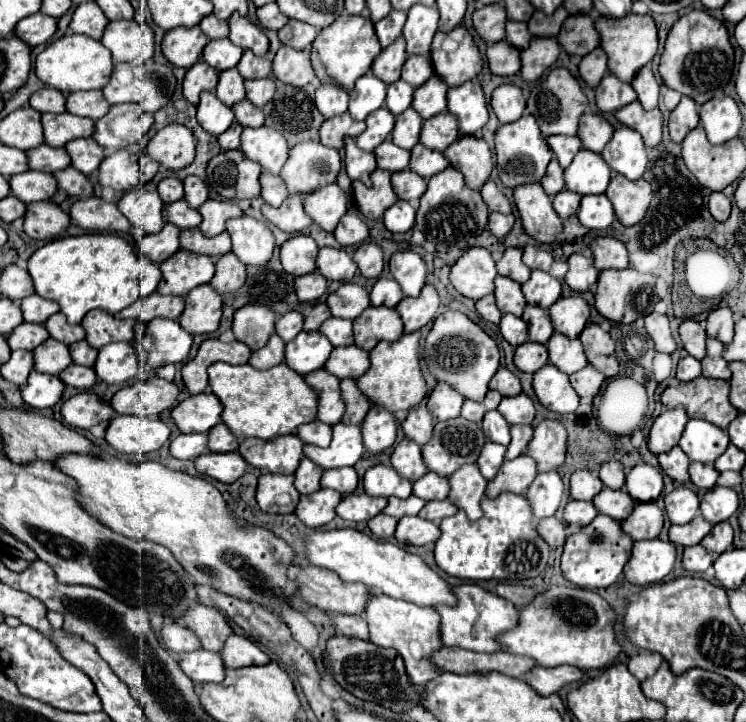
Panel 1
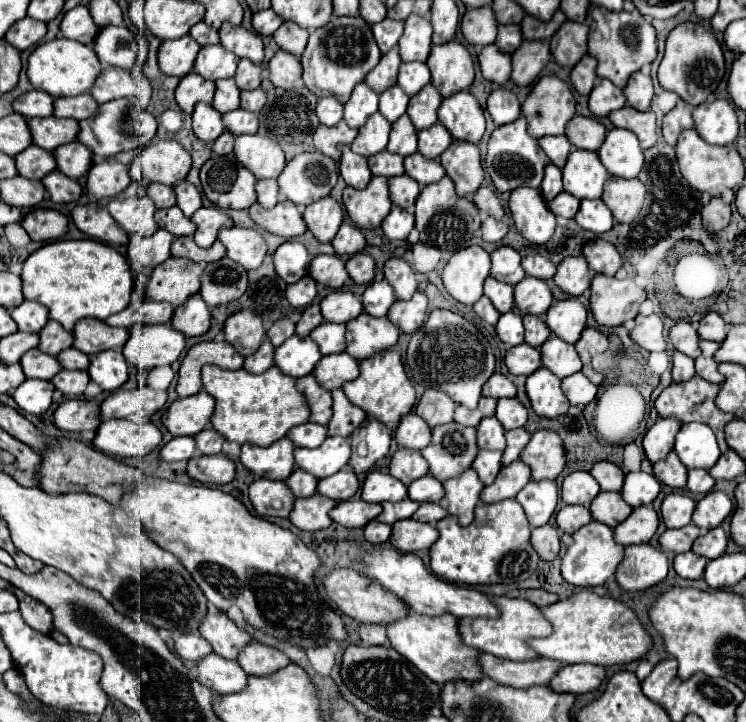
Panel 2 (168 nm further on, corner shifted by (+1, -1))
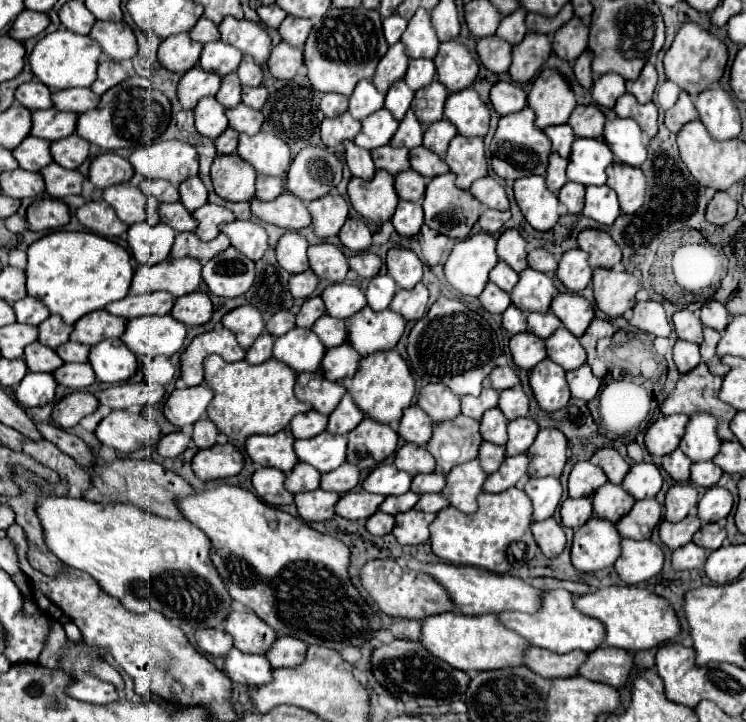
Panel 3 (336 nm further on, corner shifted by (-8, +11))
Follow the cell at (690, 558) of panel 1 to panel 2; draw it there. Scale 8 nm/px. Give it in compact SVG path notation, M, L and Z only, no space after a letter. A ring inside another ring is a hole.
M685 552L685 554L677 554L673 560L673 568L677 572L677 576L687 578L687 580L697 580L703 576L703 570L707 566L707 558L695 554L695 552Z

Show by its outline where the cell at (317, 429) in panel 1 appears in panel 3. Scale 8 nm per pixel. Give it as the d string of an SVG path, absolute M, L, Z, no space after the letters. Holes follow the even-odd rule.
M310 410L306 414L296 414L296 418L290 422L290 430L296 438L314 438L316 434L324 432L328 426L328 416Z

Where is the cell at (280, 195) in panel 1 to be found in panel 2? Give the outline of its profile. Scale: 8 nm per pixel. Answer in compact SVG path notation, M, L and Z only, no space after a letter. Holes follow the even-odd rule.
M259 180L255 184L257 190L257 202L263 208L273 208L279 202L279 192L277 192L277 180Z

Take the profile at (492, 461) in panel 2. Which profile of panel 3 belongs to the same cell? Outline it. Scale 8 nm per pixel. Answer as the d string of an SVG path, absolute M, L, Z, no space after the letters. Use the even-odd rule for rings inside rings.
M482 442L478 460L480 460L486 474L496 472L500 468L500 464L504 462L504 458L506 458L506 448L504 446L496 446L492 442Z

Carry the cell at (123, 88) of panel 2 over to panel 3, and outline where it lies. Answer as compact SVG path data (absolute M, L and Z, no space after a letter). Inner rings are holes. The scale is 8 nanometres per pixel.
M104 60L98 66L98 78L96 82L90 86L96 94L104 94L108 88L124 82L128 78L128 72L122 68L120 62L116 60Z

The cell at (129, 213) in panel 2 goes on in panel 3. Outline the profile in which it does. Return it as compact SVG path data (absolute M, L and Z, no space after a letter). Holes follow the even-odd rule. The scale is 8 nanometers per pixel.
M116 184L104 190L104 200L128 226L146 220L146 194L130 184Z

